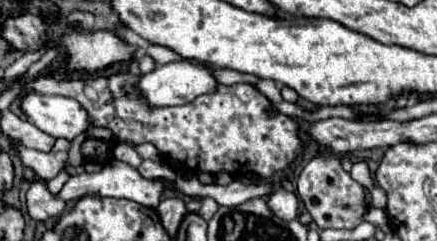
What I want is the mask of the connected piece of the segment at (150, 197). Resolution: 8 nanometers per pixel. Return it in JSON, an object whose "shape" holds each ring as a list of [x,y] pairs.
{"shape":[[[112,160],[110,164],[106,164],[100,172],[82,172],[82,174],[76,174],[76,176],[70,176],[68,182],[62,186],[62,190],[56,194],[56,198],[62,198],[62,200],[80,200],[82,196],[90,196],[90,194],[96,194],[96,196],[112,196],[112,198],[128,198],[128,200],[134,200],[142,206],[148,206],[148,208],[156,208],[158,202],[160,202],[160,196],[162,196],[162,182],[156,182],[156,180],[146,180],[138,174],[136,168],[120,162],[120,160]]]}

